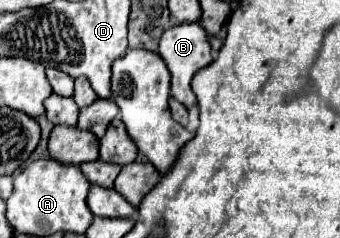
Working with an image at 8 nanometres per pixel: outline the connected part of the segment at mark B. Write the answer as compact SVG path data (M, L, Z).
M198 22L170 26L170 28L162 34L162 38L160 38L158 54L164 58L164 62L166 62L168 70L170 70L170 76L172 76L172 82L170 82L170 96L176 98L178 102L182 102L186 108L196 106L196 96L192 94L190 82L192 82L192 78L194 78L194 74L196 74L198 70L202 70L204 66L208 66L208 64L212 62L212 56L210 56L210 42L208 42L206 30L204 30Z

